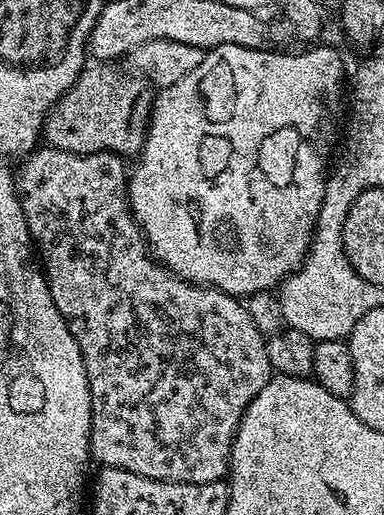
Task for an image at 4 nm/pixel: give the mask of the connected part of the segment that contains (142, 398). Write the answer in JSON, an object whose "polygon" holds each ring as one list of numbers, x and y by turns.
{"polygon":[[38,148,33,154,27,154,21,159,20,165,16,170,16,185,18,187,18,197,22,200,24,208,24,220,28,224,28,232,31,239,36,243,37,253,40,255,40,265,46,275,46,283,52,292,52,300,56,300,56,308,60,308,60,316,64,316,64,320,68,324,68,328,72,332,72,336,76,340,76,344,80,344,80,356,84,356,84,368,88,376,88,388,90,389,90,399,92,400,92,424,90,425,90,456,91,459,99,467,120,468,128,472,136,472,136,476,148,476,152,480,164,480,165,482,183,482,184,484,208,484,216,482,227,477,230,468,230,453,232,452,232,444,234,437,238,431,240,420,244,416,244,412,248,408,248,404,252,404,252,400,256,400,256,396,260,392,260,388,264,388,264,384,268,384,272,377,270,369,270,361,268,360,268,352,266,351,266,338,260,332,260,328,256,328,256,323,252,321,252,316,248,316,248,308,245,301,239,300,235,295,226,294,223,290,216,290,213,286,199,286,193,282,186,282,182,278,178,278,172,271,166,269,157,258,152,256,152,251,142,234,142,229,138,226,138,221,134,218,134,213,130,211,130,200,128,197,128,166,124,163,123,155,114,154,110,150,104,152,96,152,95,154,73,154,72,152,64,152,63,150,55,150,53,148]]}

